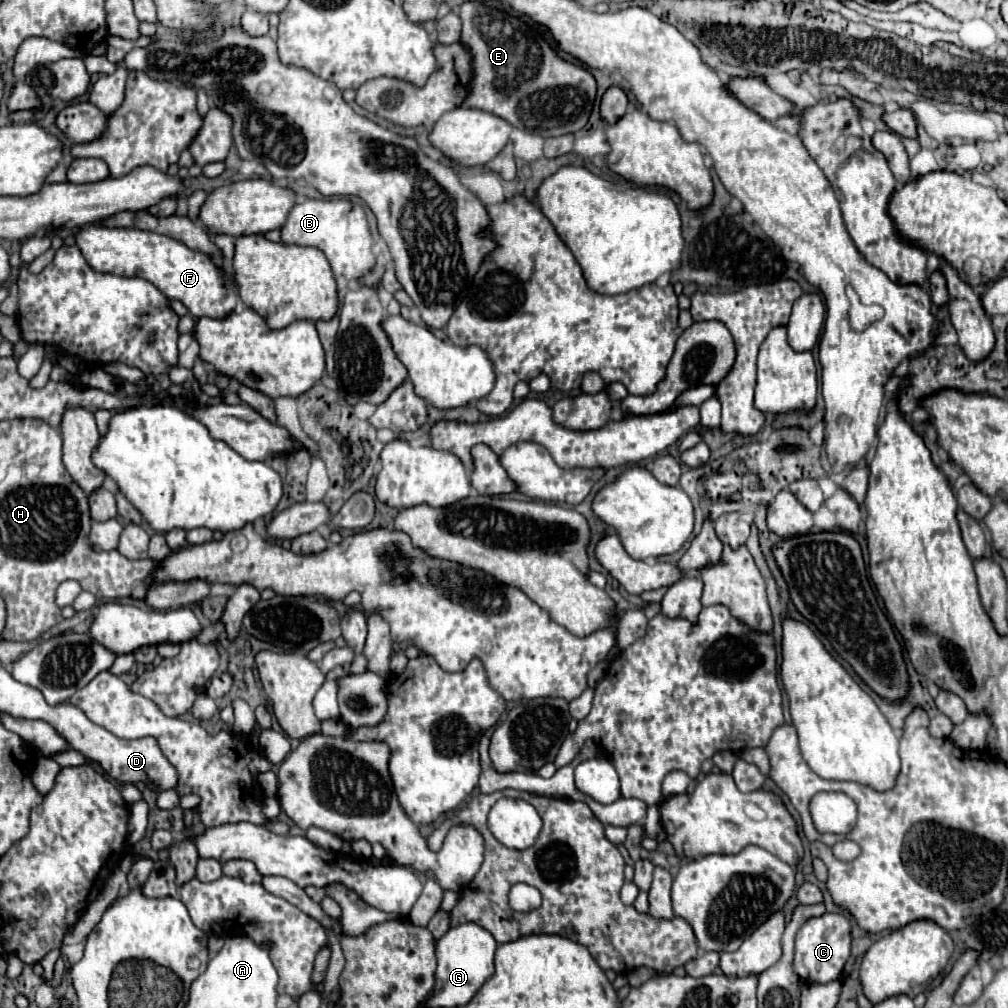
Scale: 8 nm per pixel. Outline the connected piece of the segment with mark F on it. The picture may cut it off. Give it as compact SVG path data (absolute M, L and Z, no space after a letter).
M89 224L75 234L75 244L95 272L145 278L155 284L167 298L181 300L189 314L197 320L205 316L225 318L239 302L231 274L217 268L209 256L191 250L169 236L137 228L109 228L101 224Z

